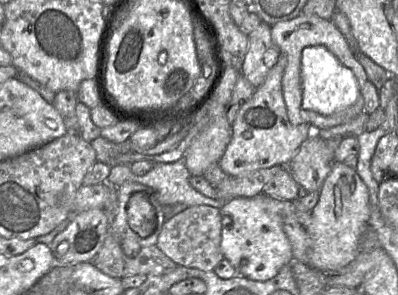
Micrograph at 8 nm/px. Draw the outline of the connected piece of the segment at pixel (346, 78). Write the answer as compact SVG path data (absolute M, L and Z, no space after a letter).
M308 46L301 57L302 108L323 115L351 106L358 97L358 86L353 72L344 66L325 46Z

